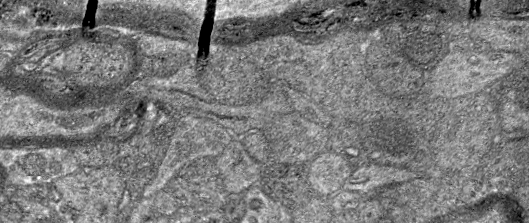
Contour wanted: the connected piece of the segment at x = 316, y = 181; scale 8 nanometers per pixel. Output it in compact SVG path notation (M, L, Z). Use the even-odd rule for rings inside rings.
M326 150L307 164L308 183L314 195L331 197L342 190L354 166L341 155Z

